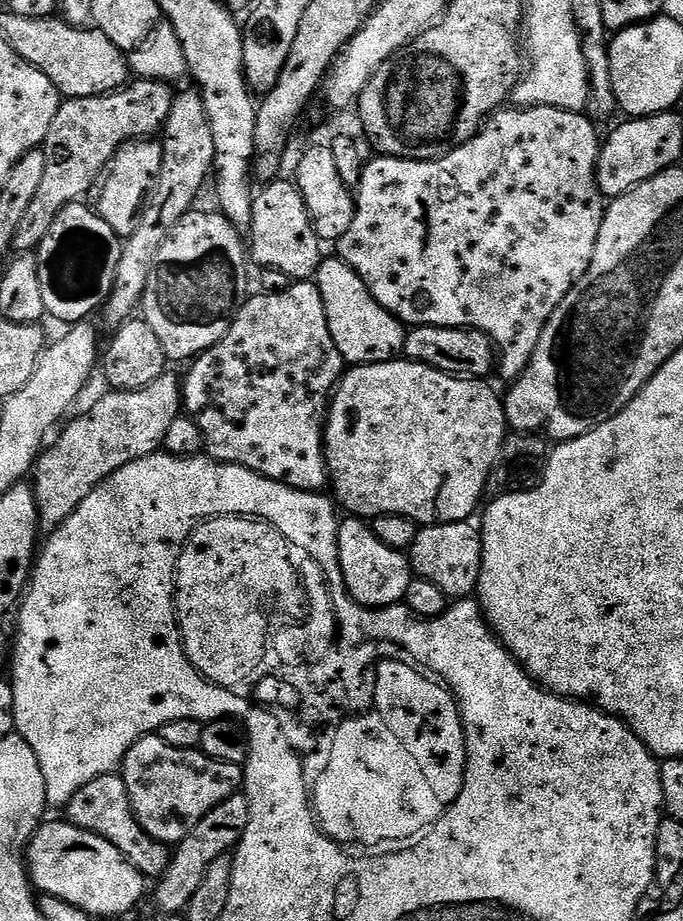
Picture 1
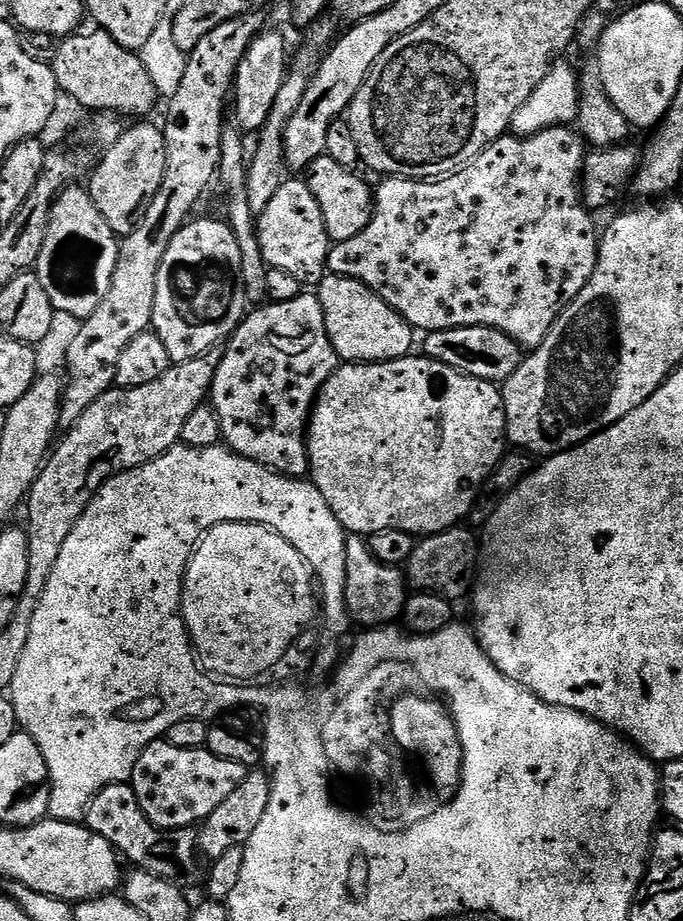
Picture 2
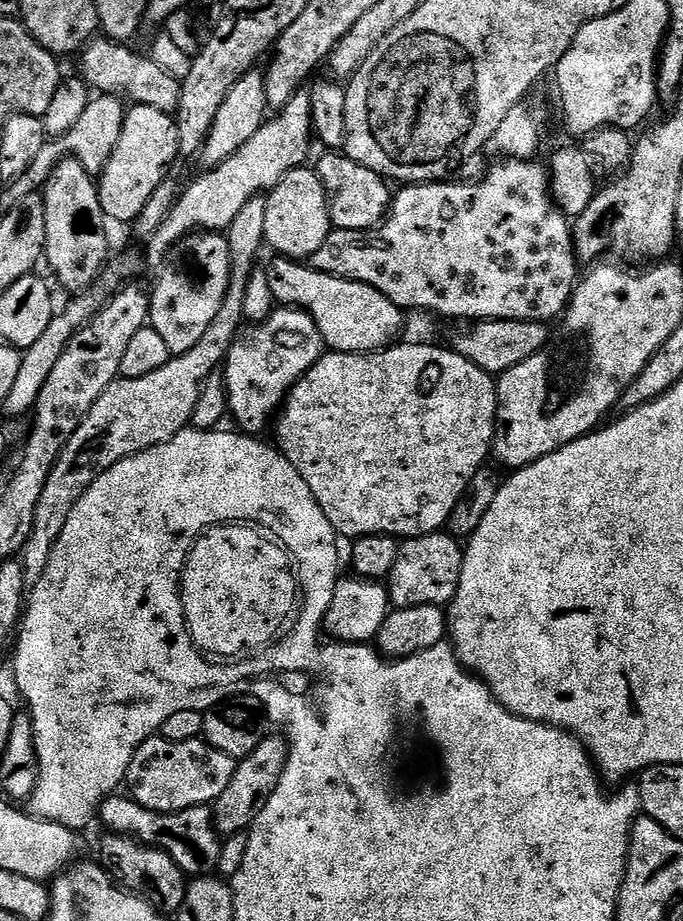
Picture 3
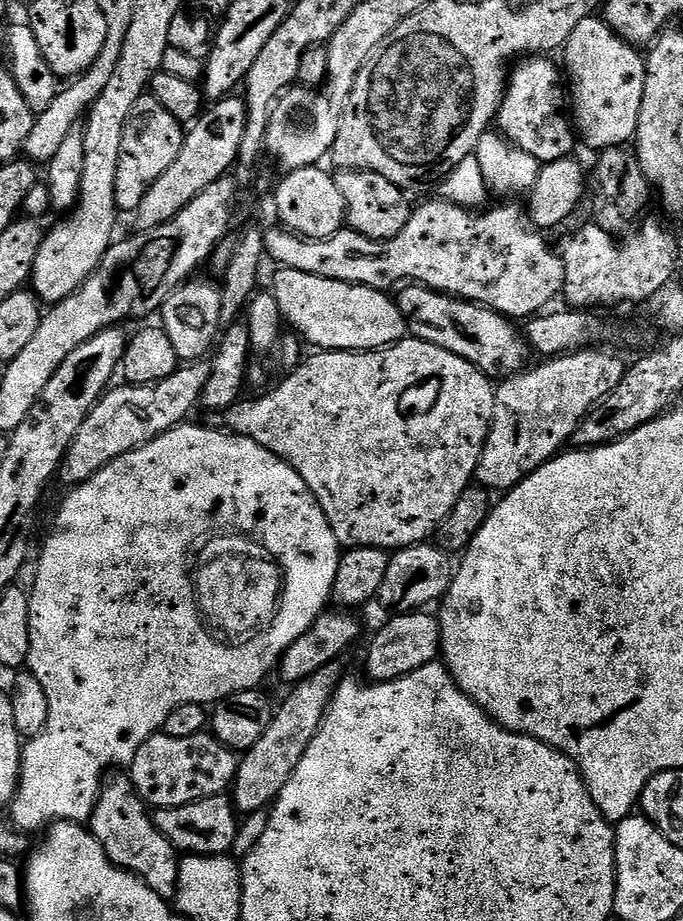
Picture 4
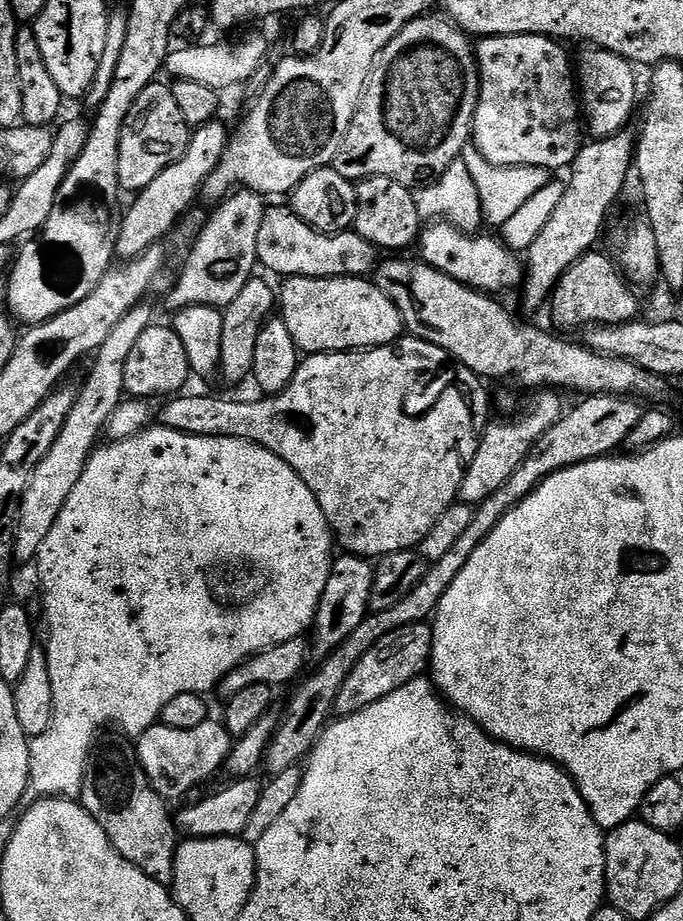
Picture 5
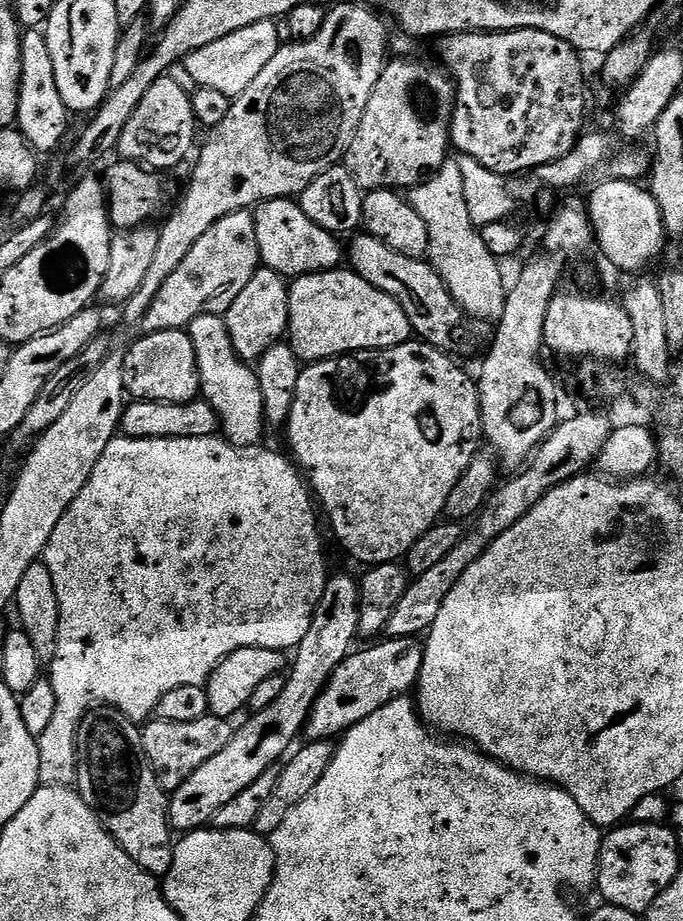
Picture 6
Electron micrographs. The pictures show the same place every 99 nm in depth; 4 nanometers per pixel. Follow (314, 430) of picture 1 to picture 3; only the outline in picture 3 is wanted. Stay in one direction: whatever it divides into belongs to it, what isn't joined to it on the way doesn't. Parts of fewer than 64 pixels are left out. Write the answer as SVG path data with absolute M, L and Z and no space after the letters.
M299 306L277 307L276 311L270 314L270 318L241 331L228 351L228 359L222 365L222 383L224 391L228 393L231 419L236 419L235 427L247 435L259 437L260 431L267 426L268 419L270 424L273 417L279 413L292 387L320 361L325 352L324 336L318 330L316 320L310 318L310 314L303 312Z

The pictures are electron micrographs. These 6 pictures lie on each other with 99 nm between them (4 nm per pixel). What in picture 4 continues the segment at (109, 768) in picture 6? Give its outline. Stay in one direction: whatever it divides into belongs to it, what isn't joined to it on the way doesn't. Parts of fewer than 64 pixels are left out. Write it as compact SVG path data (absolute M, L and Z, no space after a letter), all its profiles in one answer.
M131 775L111 776L103 781L100 797L96 799L96 808L92 811L90 821L91 832L119 868L139 876L160 896L175 897L181 862L176 847L160 833L149 805L144 803L132 784Z

